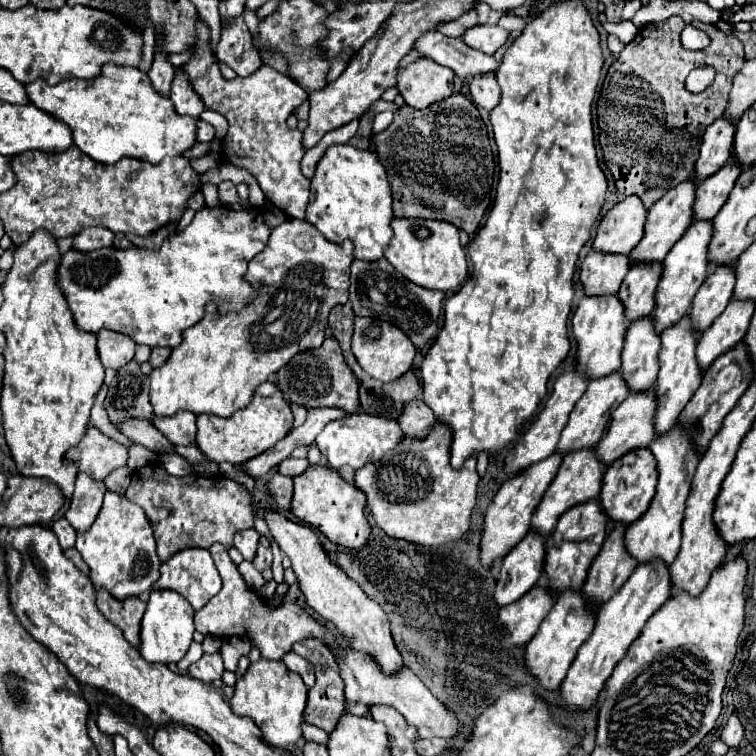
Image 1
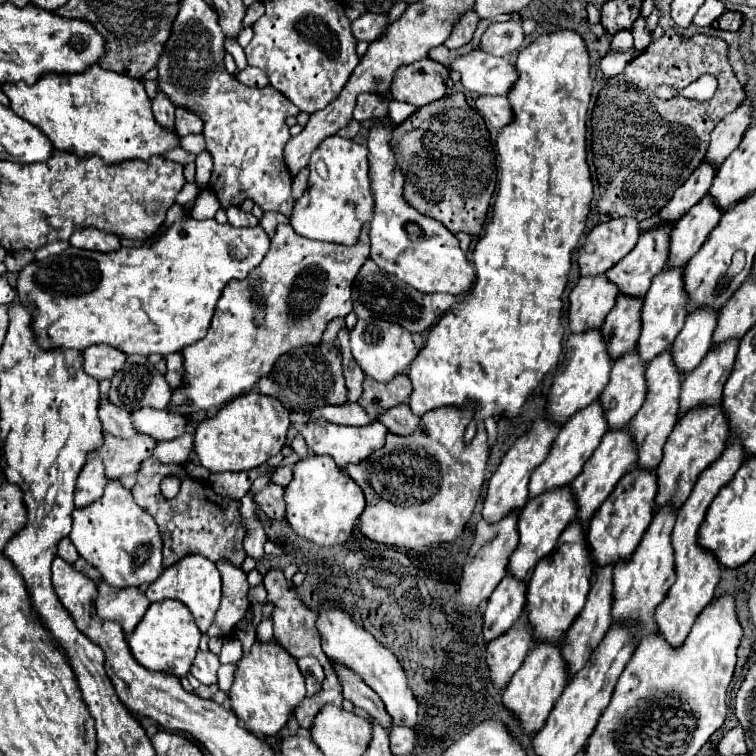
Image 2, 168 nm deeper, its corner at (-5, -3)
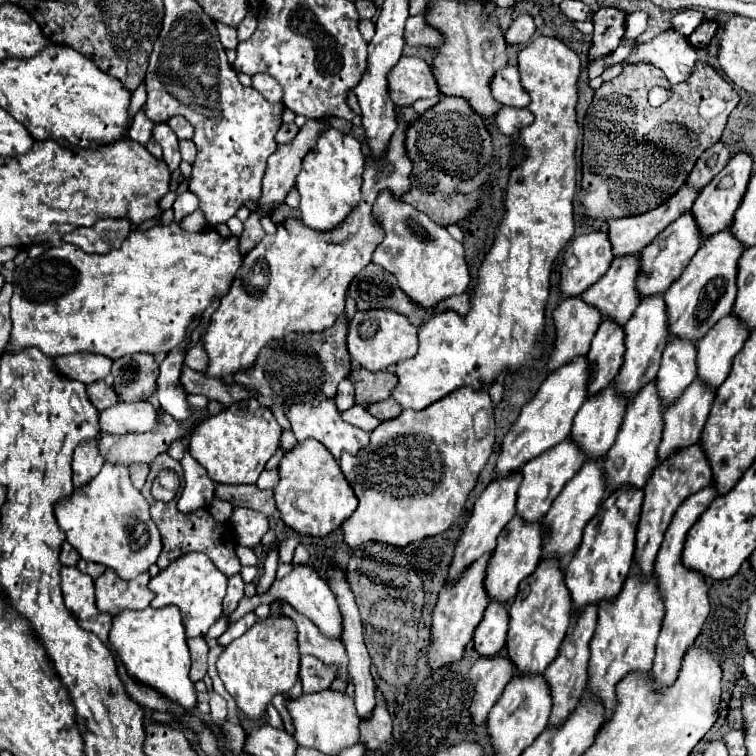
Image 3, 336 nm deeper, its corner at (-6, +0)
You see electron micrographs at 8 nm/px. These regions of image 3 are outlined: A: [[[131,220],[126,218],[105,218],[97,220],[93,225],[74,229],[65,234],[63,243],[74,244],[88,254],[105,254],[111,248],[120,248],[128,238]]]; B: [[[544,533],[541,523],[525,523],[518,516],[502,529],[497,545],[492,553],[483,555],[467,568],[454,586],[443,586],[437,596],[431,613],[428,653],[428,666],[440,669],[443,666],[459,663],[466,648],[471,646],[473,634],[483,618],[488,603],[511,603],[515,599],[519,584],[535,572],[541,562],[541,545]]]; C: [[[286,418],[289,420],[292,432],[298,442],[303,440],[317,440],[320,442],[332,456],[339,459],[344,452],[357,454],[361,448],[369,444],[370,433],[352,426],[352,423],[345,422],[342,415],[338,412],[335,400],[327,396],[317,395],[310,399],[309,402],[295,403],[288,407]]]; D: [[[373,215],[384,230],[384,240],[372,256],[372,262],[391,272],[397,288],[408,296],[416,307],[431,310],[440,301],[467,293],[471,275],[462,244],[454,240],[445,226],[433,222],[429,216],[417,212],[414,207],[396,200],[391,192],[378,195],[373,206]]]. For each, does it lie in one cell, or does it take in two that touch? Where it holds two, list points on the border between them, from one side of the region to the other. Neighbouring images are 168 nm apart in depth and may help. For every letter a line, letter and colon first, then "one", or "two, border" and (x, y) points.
A: one
B: two, border (491, 553), (484, 566), (482, 581), (484, 593), (490, 601)
C: one
D: one

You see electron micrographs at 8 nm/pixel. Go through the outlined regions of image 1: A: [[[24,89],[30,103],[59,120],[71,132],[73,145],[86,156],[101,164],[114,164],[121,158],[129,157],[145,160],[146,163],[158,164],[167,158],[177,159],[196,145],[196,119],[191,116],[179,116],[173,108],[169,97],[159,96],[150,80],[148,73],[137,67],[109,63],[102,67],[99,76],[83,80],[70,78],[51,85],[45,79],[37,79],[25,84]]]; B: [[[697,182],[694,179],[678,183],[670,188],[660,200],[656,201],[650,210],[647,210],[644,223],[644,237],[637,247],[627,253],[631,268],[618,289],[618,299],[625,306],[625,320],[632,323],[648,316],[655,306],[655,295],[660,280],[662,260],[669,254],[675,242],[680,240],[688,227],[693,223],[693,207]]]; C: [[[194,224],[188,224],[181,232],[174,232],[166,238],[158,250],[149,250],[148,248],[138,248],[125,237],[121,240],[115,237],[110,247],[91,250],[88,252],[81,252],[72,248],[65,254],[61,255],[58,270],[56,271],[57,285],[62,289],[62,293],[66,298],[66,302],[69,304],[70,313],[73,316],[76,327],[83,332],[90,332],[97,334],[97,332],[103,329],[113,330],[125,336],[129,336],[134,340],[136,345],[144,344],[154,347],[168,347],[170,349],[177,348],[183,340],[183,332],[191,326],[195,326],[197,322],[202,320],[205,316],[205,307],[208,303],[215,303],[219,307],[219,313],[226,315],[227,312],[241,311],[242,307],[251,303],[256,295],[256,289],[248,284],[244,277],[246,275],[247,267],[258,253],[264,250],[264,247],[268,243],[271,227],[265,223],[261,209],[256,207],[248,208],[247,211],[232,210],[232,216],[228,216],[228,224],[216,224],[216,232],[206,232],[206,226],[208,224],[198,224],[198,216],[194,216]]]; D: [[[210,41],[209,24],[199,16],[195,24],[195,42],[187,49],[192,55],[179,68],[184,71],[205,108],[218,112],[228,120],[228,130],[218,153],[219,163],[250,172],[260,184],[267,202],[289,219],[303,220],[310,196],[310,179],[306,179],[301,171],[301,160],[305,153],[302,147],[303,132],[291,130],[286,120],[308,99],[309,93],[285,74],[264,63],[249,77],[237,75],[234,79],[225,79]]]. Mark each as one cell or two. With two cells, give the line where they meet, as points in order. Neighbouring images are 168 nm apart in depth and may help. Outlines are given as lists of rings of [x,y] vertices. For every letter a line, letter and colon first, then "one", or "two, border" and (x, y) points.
A: one
B: two, border (660, 263), (633, 263), (631, 265)
C: one
D: one

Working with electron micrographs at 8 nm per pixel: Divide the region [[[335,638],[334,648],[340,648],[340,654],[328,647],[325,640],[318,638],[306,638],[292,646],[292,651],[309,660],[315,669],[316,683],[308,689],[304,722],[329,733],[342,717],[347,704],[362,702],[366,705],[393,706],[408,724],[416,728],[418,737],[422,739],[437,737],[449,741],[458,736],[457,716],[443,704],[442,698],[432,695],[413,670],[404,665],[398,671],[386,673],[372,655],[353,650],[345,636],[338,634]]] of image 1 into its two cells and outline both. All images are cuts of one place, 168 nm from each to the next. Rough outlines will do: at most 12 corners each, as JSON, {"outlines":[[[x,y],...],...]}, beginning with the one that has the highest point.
{"outlines":[[[338,634],[346,704],[393,706],[422,739],[457,716],[404,665],[386,673]],[[306,638],[292,651],[309,660],[303,721],[329,733],[342,717],[345,685],[325,640]]]}

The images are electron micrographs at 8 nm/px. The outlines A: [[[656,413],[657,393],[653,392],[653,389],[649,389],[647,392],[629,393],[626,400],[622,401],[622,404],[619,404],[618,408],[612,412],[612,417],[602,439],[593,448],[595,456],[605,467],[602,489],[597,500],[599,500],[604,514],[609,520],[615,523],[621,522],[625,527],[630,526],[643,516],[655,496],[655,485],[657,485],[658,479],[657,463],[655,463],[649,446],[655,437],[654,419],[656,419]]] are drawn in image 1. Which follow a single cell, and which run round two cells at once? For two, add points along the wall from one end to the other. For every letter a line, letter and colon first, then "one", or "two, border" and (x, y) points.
A: two, border (648, 448), (638, 447), (632, 449), (605, 467)

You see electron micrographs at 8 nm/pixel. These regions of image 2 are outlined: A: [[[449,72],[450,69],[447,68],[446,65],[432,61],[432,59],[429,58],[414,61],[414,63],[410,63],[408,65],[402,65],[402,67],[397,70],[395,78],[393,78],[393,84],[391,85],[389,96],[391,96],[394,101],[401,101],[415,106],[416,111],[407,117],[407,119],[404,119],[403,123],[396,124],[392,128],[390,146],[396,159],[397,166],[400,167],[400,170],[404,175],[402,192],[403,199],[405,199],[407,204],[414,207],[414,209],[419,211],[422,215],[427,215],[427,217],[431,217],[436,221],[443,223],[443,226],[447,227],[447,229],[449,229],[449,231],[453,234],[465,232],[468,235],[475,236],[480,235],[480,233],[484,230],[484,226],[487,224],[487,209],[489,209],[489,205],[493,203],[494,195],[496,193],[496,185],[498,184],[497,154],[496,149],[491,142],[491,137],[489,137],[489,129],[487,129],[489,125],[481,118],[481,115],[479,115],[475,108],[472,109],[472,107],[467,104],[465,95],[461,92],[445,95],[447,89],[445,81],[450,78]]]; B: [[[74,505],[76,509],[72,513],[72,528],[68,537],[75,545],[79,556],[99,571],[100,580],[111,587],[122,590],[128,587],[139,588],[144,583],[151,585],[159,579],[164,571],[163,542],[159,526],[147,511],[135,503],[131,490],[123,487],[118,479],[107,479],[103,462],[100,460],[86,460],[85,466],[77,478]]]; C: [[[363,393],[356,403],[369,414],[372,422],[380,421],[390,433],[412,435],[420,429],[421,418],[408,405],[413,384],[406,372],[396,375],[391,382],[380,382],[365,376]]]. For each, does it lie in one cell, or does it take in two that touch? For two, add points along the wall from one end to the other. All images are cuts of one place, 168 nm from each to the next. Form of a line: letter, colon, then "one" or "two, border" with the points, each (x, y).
A: two, border (446, 96), (431, 102), (416, 108)
B: two, border (108, 480), (102, 494), (94, 502), (87, 506), (76, 508)
C: two, border (407, 404), (401, 403), (393, 406), (386, 410), (378, 420)

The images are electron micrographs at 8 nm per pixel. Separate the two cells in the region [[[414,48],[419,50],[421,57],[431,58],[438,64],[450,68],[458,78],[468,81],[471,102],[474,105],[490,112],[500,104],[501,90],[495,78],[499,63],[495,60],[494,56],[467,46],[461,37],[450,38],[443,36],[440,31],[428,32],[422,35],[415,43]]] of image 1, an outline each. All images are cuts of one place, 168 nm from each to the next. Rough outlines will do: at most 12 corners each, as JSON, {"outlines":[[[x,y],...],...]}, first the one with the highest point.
{"outlines":[[[440,31],[422,35],[415,50],[469,82],[496,73],[494,56]],[[495,73],[469,81],[471,102],[490,112],[501,100]]]}

